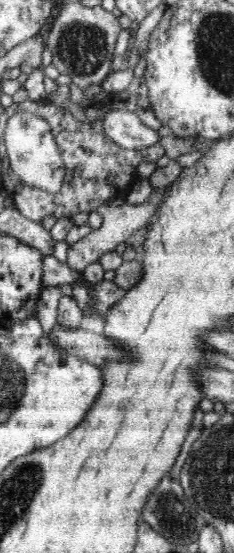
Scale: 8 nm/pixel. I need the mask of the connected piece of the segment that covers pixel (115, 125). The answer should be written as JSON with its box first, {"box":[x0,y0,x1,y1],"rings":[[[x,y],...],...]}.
{"box":[101,109,160,150],"rings":[[[105,109],[101,126],[105,135],[125,150],[151,148],[160,137],[157,130],[145,125],[135,112],[125,109]]]}

